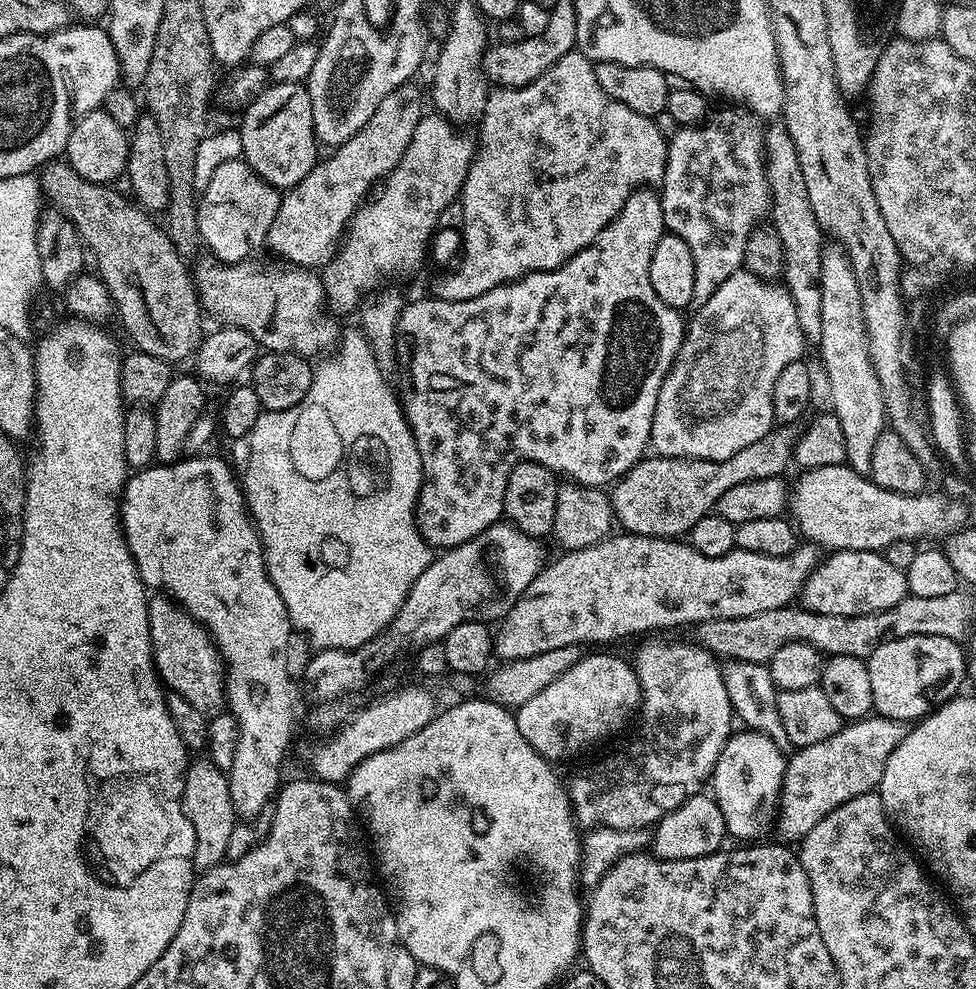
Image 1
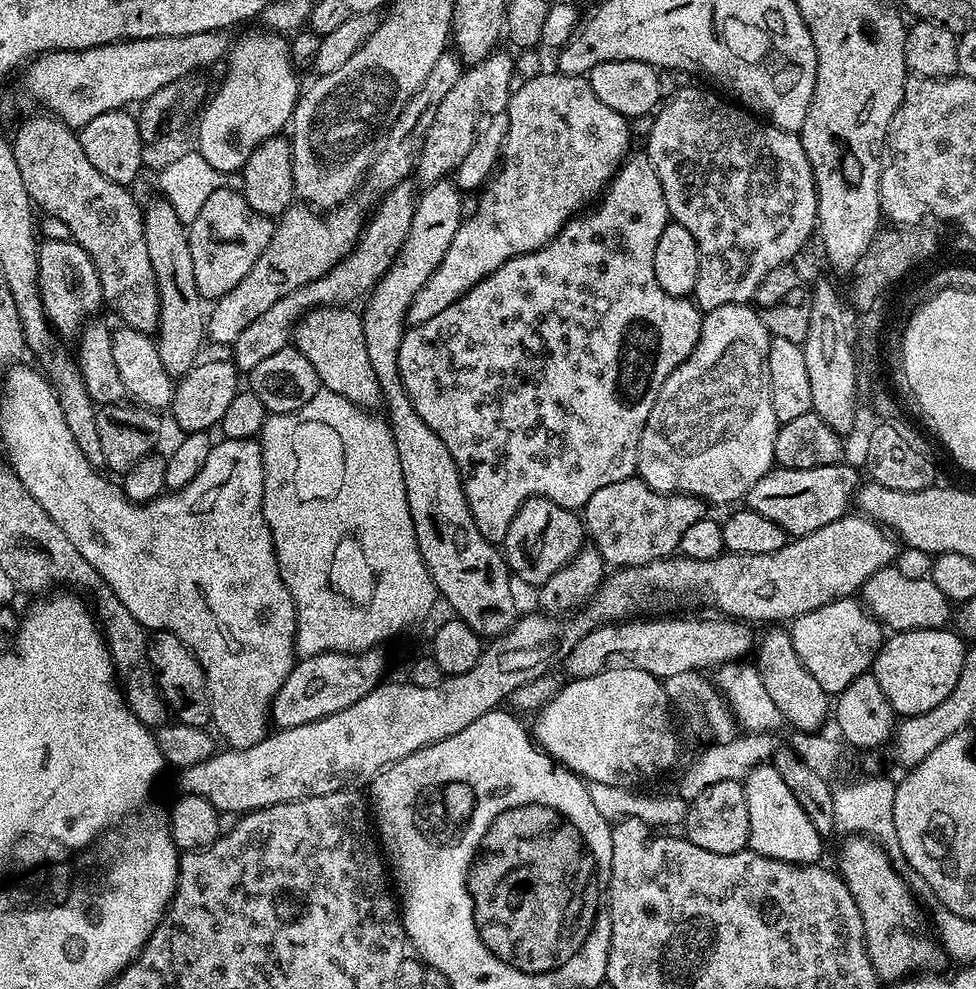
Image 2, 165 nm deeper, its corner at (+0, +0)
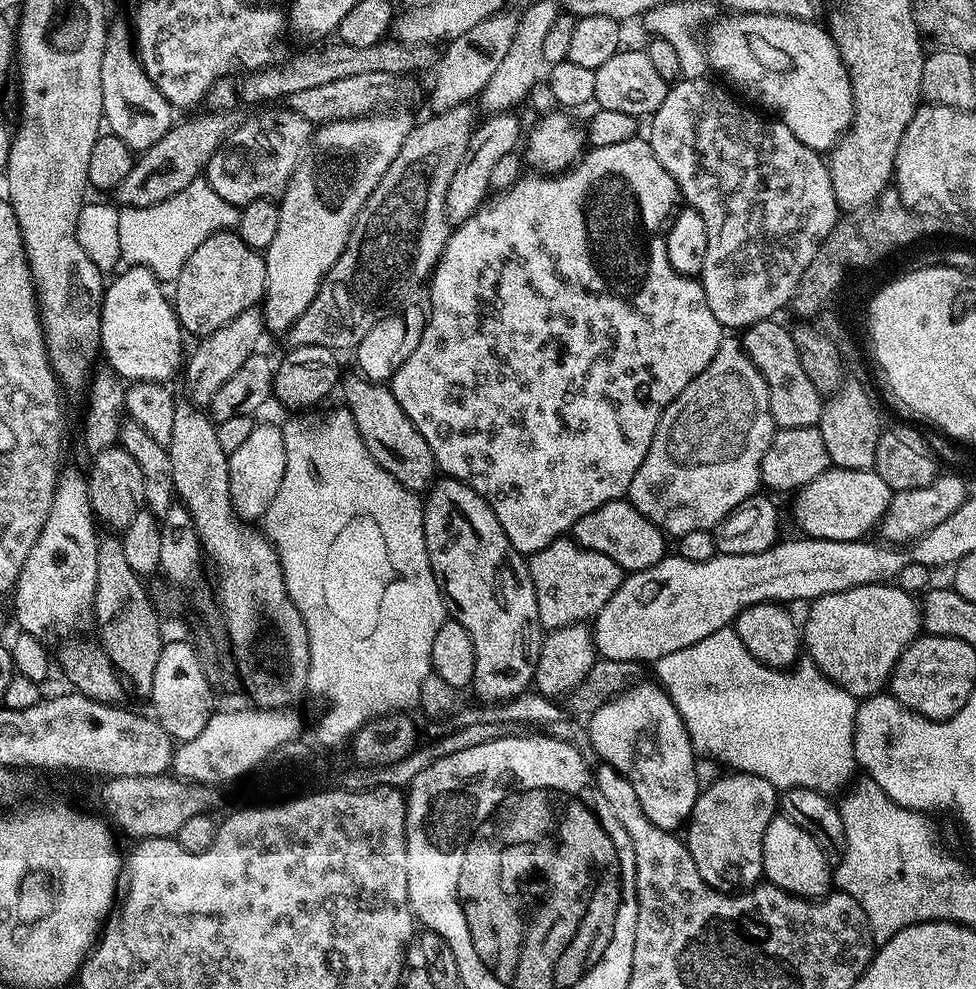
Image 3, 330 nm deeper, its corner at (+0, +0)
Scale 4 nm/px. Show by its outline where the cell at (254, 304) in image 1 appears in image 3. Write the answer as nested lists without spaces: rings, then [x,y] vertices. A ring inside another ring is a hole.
[[[355,378],[344,384],[343,407],[354,418],[362,438],[366,442],[366,450],[395,480],[402,482],[410,491],[423,493],[433,483],[437,475],[436,459],[432,456],[430,446],[422,434],[406,418],[406,410],[398,406],[398,398],[394,398],[391,387],[387,383]]]

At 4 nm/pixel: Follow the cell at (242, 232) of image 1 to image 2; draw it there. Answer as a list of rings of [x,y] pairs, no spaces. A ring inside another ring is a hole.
[[[220,188],[210,194],[202,202],[202,210],[187,225],[190,258],[194,258],[194,282],[198,282],[200,295],[208,302],[219,300],[250,274],[250,266],[258,262],[272,237],[273,217],[258,214],[234,188]]]

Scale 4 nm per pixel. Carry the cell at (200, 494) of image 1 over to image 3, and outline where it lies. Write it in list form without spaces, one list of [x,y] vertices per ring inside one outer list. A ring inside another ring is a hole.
[[[257,423],[254,430],[242,446],[230,453],[228,458],[228,481],[230,482],[230,498],[232,511],[241,520],[249,522],[263,517],[264,511],[274,502],[274,494],[278,494],[278,486],[285,473],[286,452],[284,450],[284,433],[281,425]]]

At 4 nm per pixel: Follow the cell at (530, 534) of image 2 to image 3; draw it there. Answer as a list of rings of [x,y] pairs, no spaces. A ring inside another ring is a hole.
[[[571,538],[550,542],[540,552],[527,557],[528,573],[534,582],[534,594],[538,598],[538,614],[541,629],[551,630],[567,624],[591,621],[610,602],[614,590],[624,581],[625,571],[606,554],[581,548]]]

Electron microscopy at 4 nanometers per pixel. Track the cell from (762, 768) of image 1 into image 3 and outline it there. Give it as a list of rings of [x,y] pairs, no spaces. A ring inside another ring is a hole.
[[[777,814],[766,826],[766,838],[762,838],[762,866],[764,867],[763,879],[767,883],[778,886],[795,896],[805,898],[823,898],[828,895],[834,884],[834,872],[828,868],[829,853],[802,830],[790,818]]]

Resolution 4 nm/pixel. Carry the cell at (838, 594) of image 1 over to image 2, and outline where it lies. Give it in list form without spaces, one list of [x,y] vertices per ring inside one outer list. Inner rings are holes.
[[[895,566],[878,569],[861,585],[858,596],[864,607],[893,633],[909,632],[915,628],[943,628],[954,616],[953,605],[930,578],[906,578],[898,574]]]

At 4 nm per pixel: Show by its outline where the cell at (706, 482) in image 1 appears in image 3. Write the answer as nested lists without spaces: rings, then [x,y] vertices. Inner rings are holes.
[[[627,498],[611,500],[578,518],[578,522],[570,530],[571,539],[575,540],[581,548],[589,548],[592,552],[606,554],[624,569],[625,573],[646,570],[663,560],[666,555],[664,549],[665,533],[654,522],[650,522]]]

